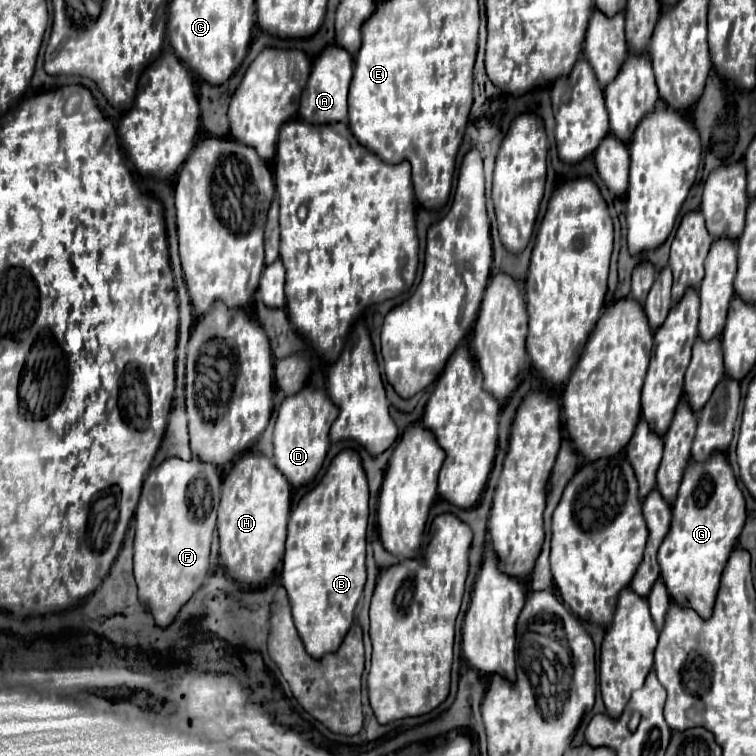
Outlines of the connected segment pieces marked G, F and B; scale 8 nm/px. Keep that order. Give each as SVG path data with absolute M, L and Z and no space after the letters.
M714 452L706 462L690 460L672 504L672 526L658 550L658 562L670 596L680 604L688 602L702 618L712 614L722 570L738 542L744 520L744 496L726 456Z
M178 456L166 458L144 480L142 494L136 508L136 536L134 536L134 576L140 600L150 608L158 626L168 626L182 604L202 586L208 572L210 542L216 526L216 508L220 500L222 474L214 464L202 462L198 456L182 460Z
M342 450L330 462L322 480L308 490L298 506L290 514L288 540L282 564L282 586L288 592L294 624L306 646L306 652L314 658L334 652L342 638L346 636L352 620L354 608L362 596L366 582L366 524L368 524L368 480L360 462L358 452Z

